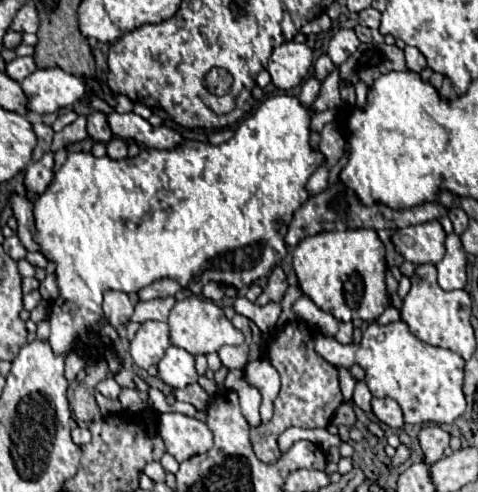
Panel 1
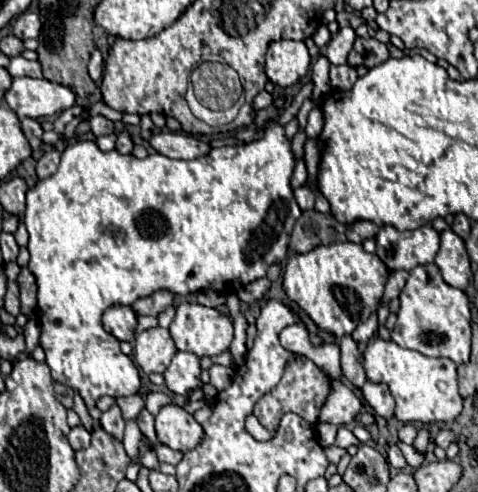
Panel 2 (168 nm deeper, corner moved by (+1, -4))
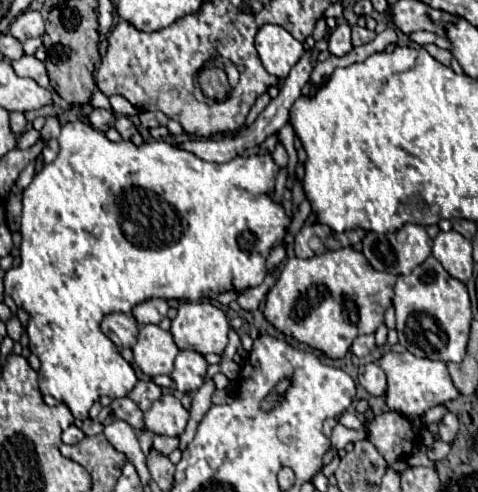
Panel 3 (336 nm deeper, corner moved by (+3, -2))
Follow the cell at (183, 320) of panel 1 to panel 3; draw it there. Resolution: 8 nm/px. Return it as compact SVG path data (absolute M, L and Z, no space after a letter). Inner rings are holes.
M184 302L172 320L172 336L180 350L222 354L228 344L228 318L210 302Z

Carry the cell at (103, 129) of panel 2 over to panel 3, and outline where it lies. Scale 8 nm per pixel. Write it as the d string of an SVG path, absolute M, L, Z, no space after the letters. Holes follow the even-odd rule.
M96 108L88 118L90 118L90 124L92 124L96 130L100 130L100 132L106 132L106 130L112 128L114 122L116 122L114 112L102 110L102 108Z

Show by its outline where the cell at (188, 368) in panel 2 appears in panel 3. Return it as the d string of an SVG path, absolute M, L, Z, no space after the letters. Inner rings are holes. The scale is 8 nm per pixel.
M182 350L176 356L174 372L170 374L180 392L194 392L204 384L208 362L200 352Z

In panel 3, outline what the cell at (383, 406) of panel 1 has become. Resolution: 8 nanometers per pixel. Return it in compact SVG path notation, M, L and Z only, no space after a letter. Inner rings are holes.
M374 362L360 366L360 374L358 374L360 384L372 394L372 396L382 396L386 392L386 374L382 372L382 368Z

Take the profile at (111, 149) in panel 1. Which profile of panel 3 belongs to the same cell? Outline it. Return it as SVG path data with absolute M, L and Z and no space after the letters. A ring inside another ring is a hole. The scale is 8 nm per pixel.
M118 116L118 120L116 120L116 130L122 134L124 140L130 140L132 134L136 132L136 126L134 126L134 122L132 122L128 116Z

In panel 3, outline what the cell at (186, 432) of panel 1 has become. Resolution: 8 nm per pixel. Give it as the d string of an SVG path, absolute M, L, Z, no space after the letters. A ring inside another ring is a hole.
M164 394L144 412L144 422L146 428L154 434L180 436L188 422L188 410L176 396Z

